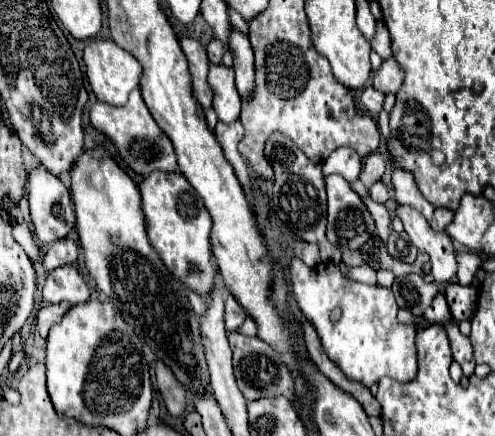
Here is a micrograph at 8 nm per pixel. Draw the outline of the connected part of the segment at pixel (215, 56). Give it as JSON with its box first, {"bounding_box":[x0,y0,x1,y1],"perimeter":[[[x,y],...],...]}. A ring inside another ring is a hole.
{"bounding_box":[207,37,223,65],"perimeter":[[[213,37],[213,41],[207,45],[207,53],[209,53],[209,61],[219,65],[221,57],[223,57],[223,45],[219,45],[219,41],[215,41],[215,37]]]}

